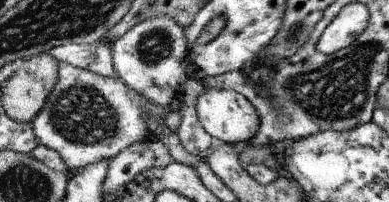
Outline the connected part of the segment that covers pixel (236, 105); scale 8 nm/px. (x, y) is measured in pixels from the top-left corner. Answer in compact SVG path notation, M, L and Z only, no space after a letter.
M218 85L216 88L204 88L196 98L196 112L202 128L211 137L218 138L230 145L248 142L257 136L261 129L261 118L257 108L243 94L233 88Z

